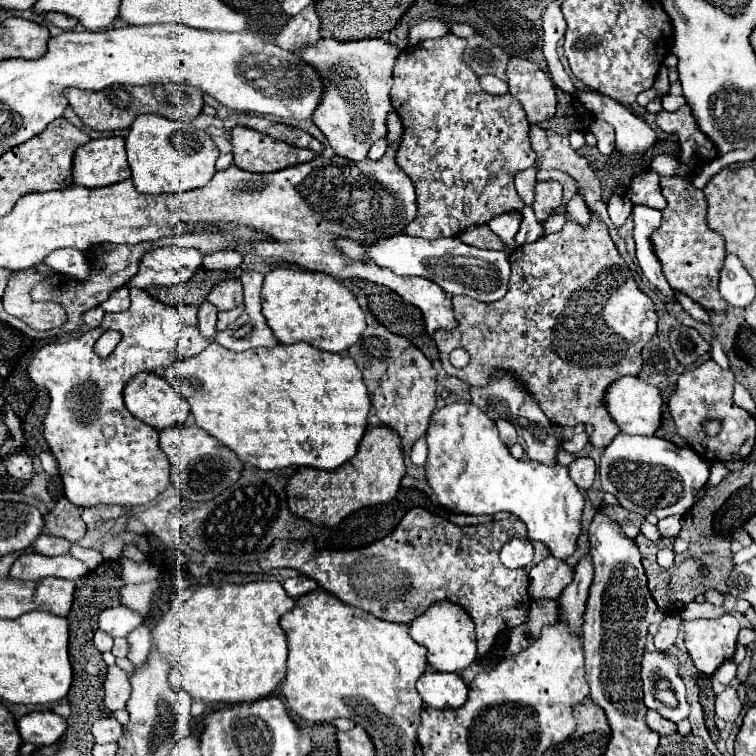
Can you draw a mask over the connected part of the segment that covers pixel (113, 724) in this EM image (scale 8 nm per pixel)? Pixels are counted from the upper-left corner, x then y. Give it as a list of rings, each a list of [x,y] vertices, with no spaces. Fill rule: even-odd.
[[[102,717],[92,725],[92,735],[96,743],[112,743],[118,741],[124,733],[124,727],[114,717]]]

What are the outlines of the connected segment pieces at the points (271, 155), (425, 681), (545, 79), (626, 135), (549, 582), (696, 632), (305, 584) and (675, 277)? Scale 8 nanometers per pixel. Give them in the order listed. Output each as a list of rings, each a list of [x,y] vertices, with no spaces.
[[[234,127],[230,143],[234,147],[234,165],[254,173],[280,171],[316,157],[310,149],[292,147],[246,127]]]
[[[426,671],[418,679],[416,689],[418,689],[424,705],[434,707],[434,709],[462,707],[466,701],[466,695],[468,695],[468,687],[460,675],[436,673],[436,671]]]
[[[512,57],[508,61],[506,75],[510,95],[522,103],[530,123],[540,123],[554,117],[556,91],[552,79],[538,69],[538,65],[528,59]]]
[[[578,91],[582,105],[596,115],[596,119],[610,123],[616,129],[616,149],[622,153],[646,153],[656,143],[656,131],[646,125],[646,121],[634,115],[628,107],[620,105],[618,101],[592,93],[592,91]]]
[[[552,555],[530,569],[530,595],[534,599],[558,599],[572,583],[574,569]]]
[[[730,613],[718,619],[684,621],[684,645],[694,667],[704,675],[712,675],[724,661],[732,659],[738,631],[740,623]]]
[[[292,577],[292,579],[286,579],[286,583],[284,583],[284,589],[292,599],[298,599],[300,595],[312,591],[314,587],[316,587],[316,581],[308,579],[308,577]]]
[[[660,177],[662,195],[668,199],[668,207],[662,211],[662,225],[650,235],[654,253],[662,263],[666,281],[674,291],[688,295],[700,307],[724,313],[726,301],[718,295],[718,275],[726,257],[722,235],[714,233],[706,225],[706,199],[700,189],[692,187],[688,177]]]

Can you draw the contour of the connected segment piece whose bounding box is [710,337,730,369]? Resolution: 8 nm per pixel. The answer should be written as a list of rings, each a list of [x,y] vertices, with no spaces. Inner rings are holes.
[[[712,337],[712,341],[710,341],[710,355],[720,367],[726,367],[726,369],[730,367],[728,357],[726,357],[726,353],[724,353],[724,349],[722,349],[722,345],[720,345],[720,341],[716,337]]]

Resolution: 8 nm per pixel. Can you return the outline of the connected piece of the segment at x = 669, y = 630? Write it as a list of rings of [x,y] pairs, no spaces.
[[[666,615],[666,619],[660,623],[660,631],[654,637],[654,647],[656,651],[668,651],[680,631],[680,619],[676,615]]]

